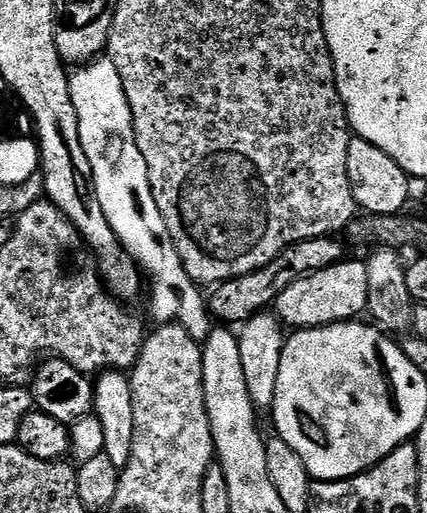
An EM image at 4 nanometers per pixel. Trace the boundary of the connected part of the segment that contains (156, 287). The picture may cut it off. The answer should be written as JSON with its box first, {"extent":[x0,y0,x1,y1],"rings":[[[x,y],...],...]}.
{"extent":[70,58,213,342],"rings":[[[99,58],[70,75],[72,104],[75,106],[76,116],[79,118],[80,144],[87,156],[88,164],[93,168],[93,192],[99,199],[99,206],[107,217],[108,225],[115,231],[121,245],[127,254],[142,271],[147,286],[151,288],[151,314],[158,325],[179,324],[193,340],[203,342],[207,339],[213,328],[213,320],[209,315],[206,297],[202,296],[202,289],[194,283],[186,268],[182,266],[182,259],[175,250],[174,239],[171,232],[159,213],[155,204],[154,194],[151,193],[147,164],[143,159],[142,151],[138,148],[135,138],[134,120],[131,114],[130,103],[127,102],[126,92],[123,90],[122,79],[115,69],[111,58]]]}

